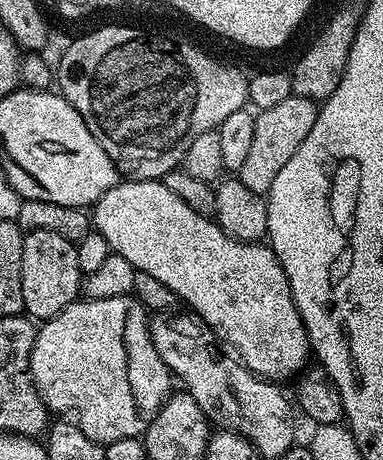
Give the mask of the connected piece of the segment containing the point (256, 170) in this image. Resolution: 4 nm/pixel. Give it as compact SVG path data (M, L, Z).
M292 94L287 97L287 101L279 101L279 105L256 112L255 137L243 169L239 173L241 183L247 185L251 193L262 197L268 196L275 177L279 177L280 171L283 170L283 165L291 161L295 149L303 145L303 137L311 133L311 125L315 125L318 110L318 104L314 100Z

